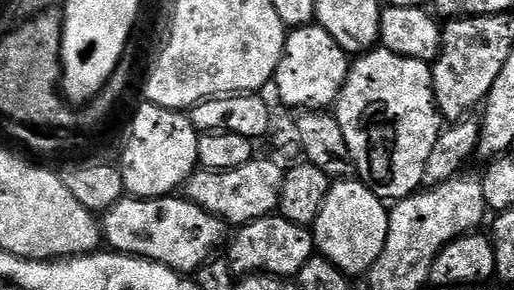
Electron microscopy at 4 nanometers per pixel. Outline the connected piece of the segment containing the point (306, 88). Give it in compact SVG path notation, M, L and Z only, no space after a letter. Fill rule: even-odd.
M310 24L290 29L277 69L277 94L283 105L298 106L298 111L325 110L332 107L341 95L350 65L350 55L339 48L339 44L335 44L335 40L322 26Z

